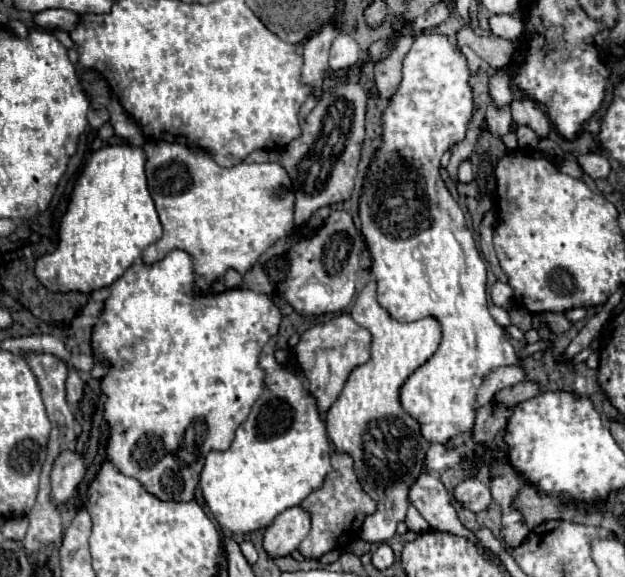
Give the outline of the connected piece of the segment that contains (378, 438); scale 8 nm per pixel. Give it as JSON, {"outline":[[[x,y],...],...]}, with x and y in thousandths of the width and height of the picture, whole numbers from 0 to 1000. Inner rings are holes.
{"outline":[[[592,487],[576,504],[560,546],[573,563],[595,577],[595,622],[560,646],[544,688],[525,709],[522,740],[538,782],[557,785],[566,795],[566,816],[573,823],[579,851],[589,854],[602,872],[602,886],[595,893],[586,893],[582,899],[576,931],[589,941],[614,941],[634,924],[634,910],[650,899],[653,844],[656,834],[666,834],[669,823],[682,813],[678,785],[688,775],[688,768],[672,754],[669,730],[643,709],[640,674],[650,657],[698,612],[704,598],[704,560],[694,549],[682,549],[662,560],[630,556],[605,529],[598,487]],[[621,726],[627,726],[627,737],[621,737],[621,744],[602,747],[598,737],[608,737]],[[650,761],[656,768],[666,768],[640,785],[643,764]],[[627,827],[630,837],[624,837]]]}

